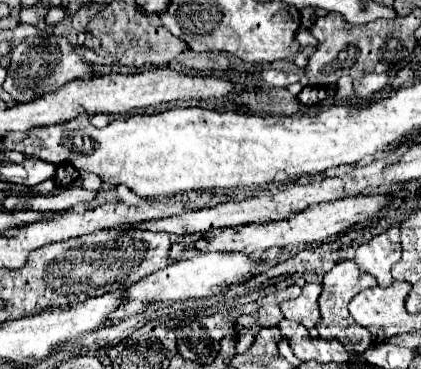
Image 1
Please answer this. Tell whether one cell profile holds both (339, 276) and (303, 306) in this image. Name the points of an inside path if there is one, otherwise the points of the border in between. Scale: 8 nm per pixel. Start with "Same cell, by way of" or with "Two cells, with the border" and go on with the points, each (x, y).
Two cells, with the border (316, 327), (320, 320), (318, 299), (322, 292), (322, 285)

